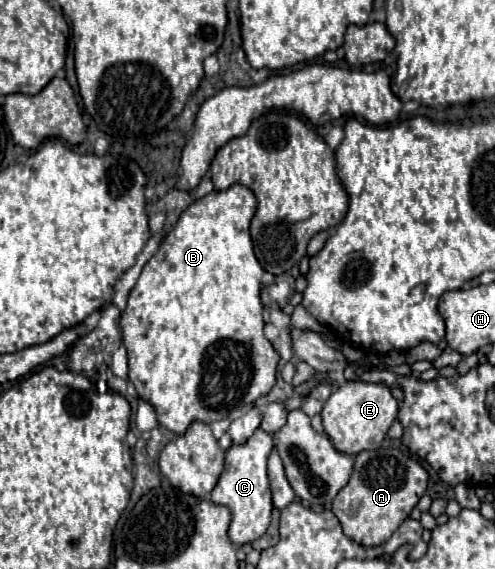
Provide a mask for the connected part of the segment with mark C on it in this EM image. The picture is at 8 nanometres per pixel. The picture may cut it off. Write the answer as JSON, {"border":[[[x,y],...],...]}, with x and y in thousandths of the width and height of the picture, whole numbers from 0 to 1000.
{"border":[[[531,752],[515,756],[507,770],[499,770],[491,780],[467,780],[455,801],[455,826],[438,854],[422,868],[426,882],[451,886],[467,896],[471,914],[463,924],[463,946],[483,960],[507,956],[511,949],[531,942],[547,914],[552,882],[547,882],[543,840],[539,840],[539,801],[547,787],[552,787],[552,766],[539,763]]]}

